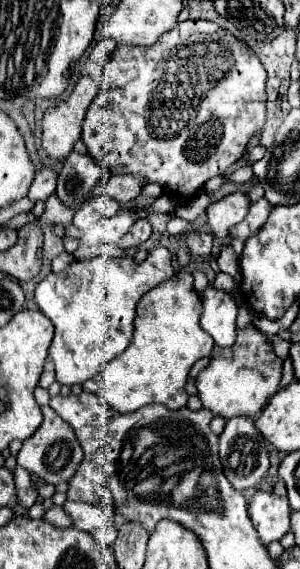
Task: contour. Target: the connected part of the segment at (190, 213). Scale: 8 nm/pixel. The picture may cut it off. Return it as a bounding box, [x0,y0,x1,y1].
[175,192,209,220]

